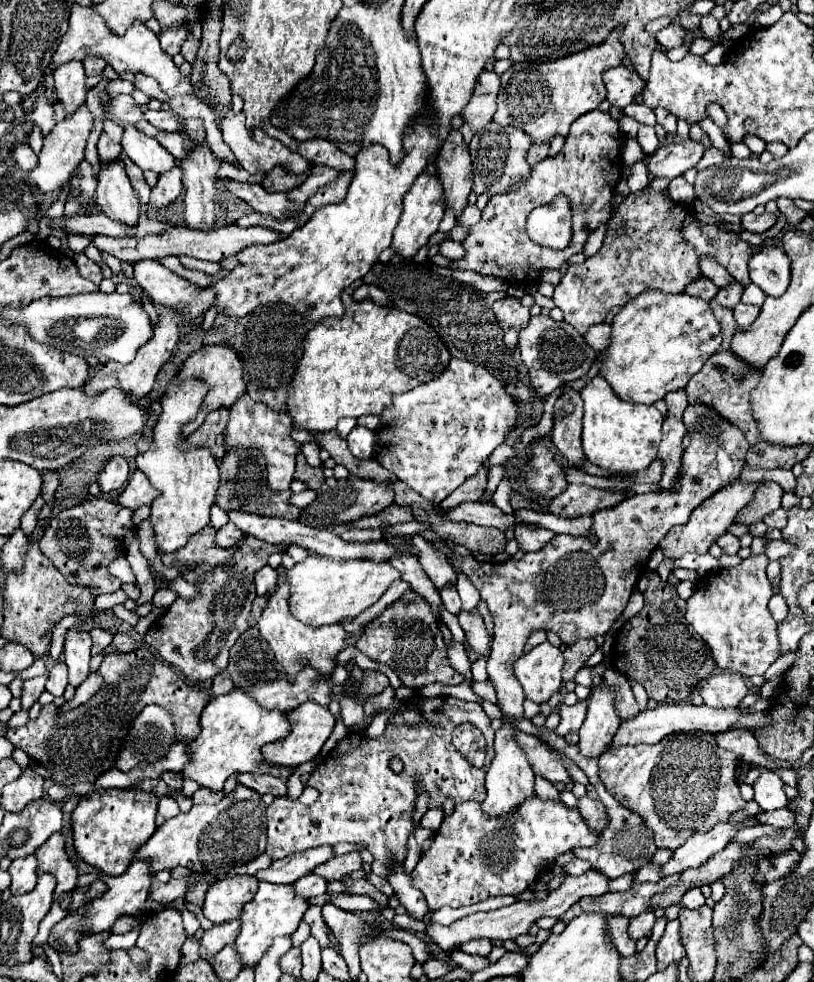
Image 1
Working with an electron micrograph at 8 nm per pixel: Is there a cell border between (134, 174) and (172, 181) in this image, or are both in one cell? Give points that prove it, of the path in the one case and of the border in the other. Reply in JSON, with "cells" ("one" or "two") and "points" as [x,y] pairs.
{"cells":"two","points":[[147,209],[147,206],[149,205],[151,189]]}

